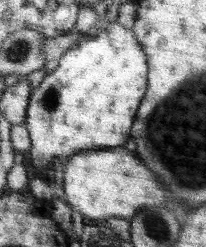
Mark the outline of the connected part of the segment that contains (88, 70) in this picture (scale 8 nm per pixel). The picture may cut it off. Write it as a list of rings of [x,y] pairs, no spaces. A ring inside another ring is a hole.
[[[117,21],[111,22],[107,30],[92,32],[83,42],[66,51],[59,65],[30,93],[25,124],[31,142],[28,149],[31,153],[31,167],[49,177],[55,158],[65,162],[73,154],[87,152],[89,149],[123,147],[129,133],[132,133],[131,123],[135,121],[137,108],[145,95],[147,72],[146,55],[136,34],[132,28],[121,26]]]

